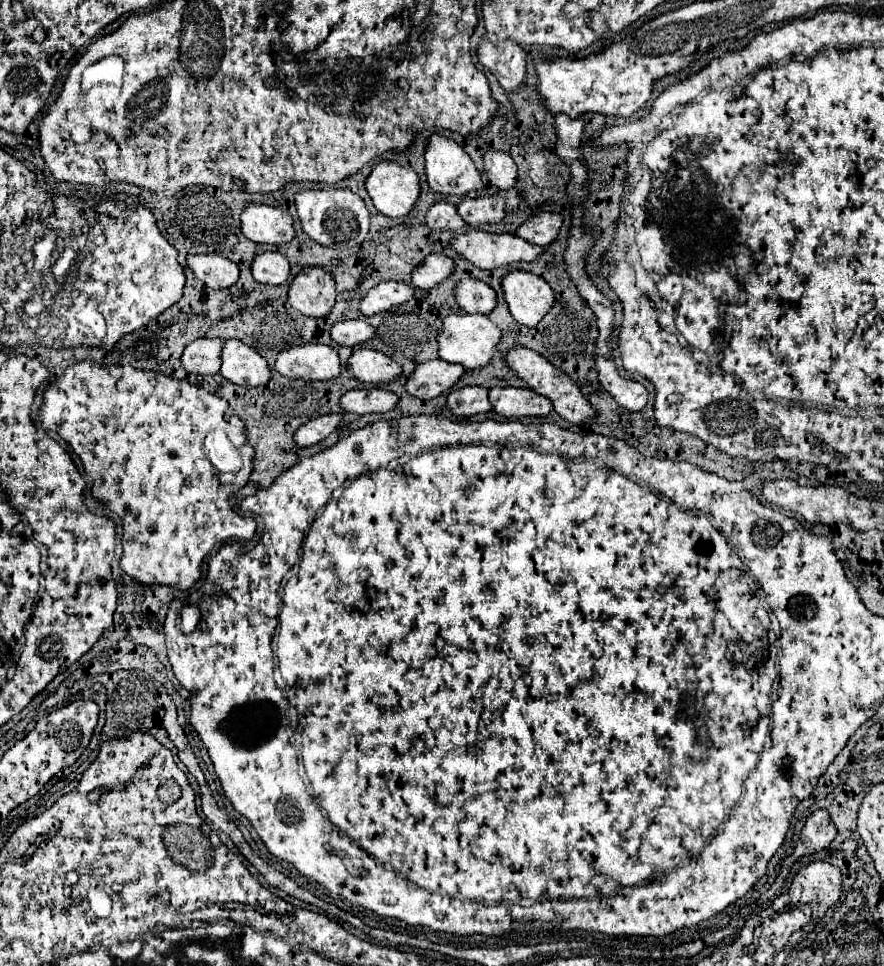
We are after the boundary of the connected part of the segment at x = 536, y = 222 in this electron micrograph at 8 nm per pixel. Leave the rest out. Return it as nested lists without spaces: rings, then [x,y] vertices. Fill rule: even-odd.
[[[539,212],[531,216],[527,222],[523,222],[515,234],[531,244],[547,246],[557,238],[561,224],[563,218],[557,212]]]

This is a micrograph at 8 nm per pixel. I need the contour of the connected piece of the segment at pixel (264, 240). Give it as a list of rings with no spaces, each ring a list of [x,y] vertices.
[[[247,204],[241,214],[245,238],[261,244],[285,244],[295,236],[293,220],[287,212],[267,204]]]

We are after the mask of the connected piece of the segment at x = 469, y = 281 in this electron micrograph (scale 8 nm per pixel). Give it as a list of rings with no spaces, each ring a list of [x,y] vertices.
[[[463,278],[455,284],[453,296],[467,314],[489,314],[495,308],[495,292],[489,284],[475,280],[475,278]]]

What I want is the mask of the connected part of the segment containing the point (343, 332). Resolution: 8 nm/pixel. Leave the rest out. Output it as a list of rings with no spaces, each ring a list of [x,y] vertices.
[[[345,320],[333,324],[331,340],[339,346],[357,346],[367,342],[373,336],[373,332],[373,326],[369,326],[365,320]]]

